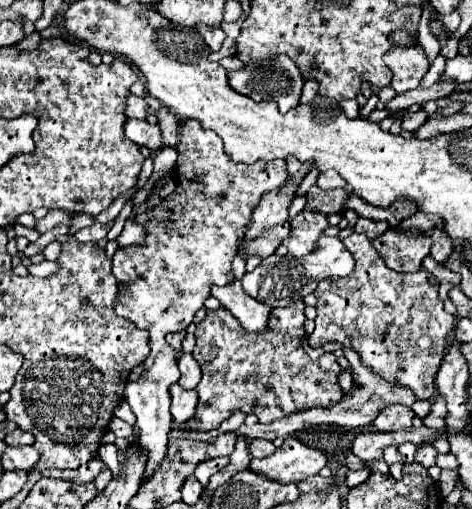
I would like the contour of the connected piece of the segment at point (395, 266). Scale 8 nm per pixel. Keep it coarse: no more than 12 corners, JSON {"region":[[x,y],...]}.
{"region":[[390,228],[372,244],[390,270],[416,272],[432,240]]}

